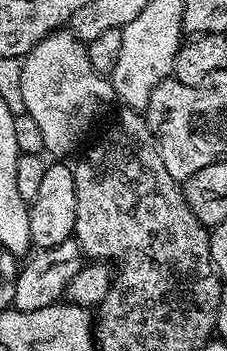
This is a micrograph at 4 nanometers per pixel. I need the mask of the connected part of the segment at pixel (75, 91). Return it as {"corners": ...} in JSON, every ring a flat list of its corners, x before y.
{"corners":[[70,29,51,31,46,38,38,41,38,45,34,45,34,49,20,63,20,79,26,113,34,117,38,130,42,132,44,151,52,157,68,157,64,155,70,154,83,141,92,122,114,103,111,78,100,75,94,65,90,65,85,40,79,39]]}

